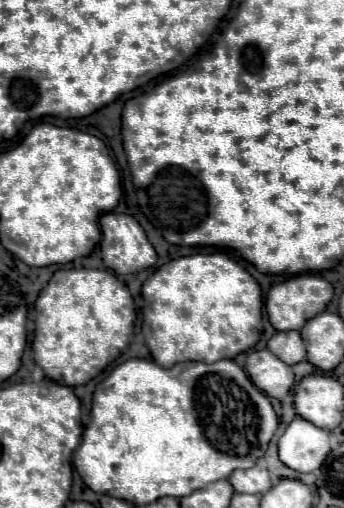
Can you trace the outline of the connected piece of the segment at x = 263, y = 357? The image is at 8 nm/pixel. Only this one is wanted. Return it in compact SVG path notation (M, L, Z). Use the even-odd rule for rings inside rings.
M267 349L249 353L245 359L245 369L251 381L265 395L275 397L275 399L283 399L295 381L291 367L285 365L281 359L277 359Z

